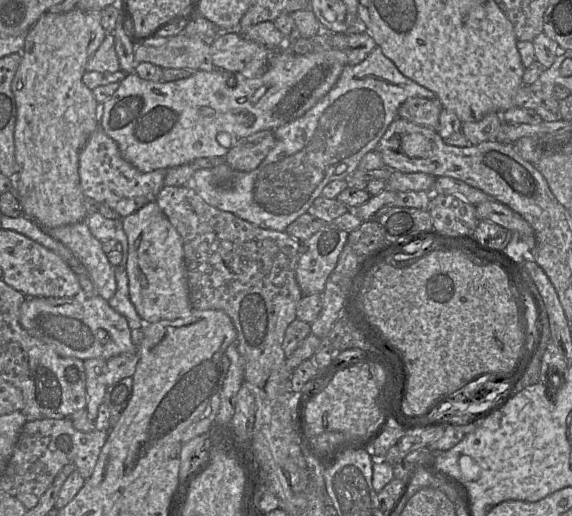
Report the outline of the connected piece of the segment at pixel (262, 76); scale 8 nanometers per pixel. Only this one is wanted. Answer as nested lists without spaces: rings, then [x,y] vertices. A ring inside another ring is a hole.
[[[289,48],[288,50],[272,51],[267,63],[264,64],[263,69],[244,69],[241,72],[230,72],[222,69],[216,69],[214,67],[204,67],[194,71],[192,75],[187,78],[171,82],[153,82],[143,80],[135,72],[131,72],[126,74],[124,79],[120,81],[119,87],[115,93],[105,102],[100,104],[99,126],[117,143],[122,157],[143,173],[152,172],[157,169],[170,169],[190,164],[194,160],[204,157],[225,157],[229,150],[233,148],[241,139],[262,130],[274,130],[303,116],[332,89],[345,66],[346,56],[340,51],[330,50],[325,52],[297,55],[291,51],[291,48]],[[201,107],[212,108],[213,114],[209,116],[203,115],[200,112]]]

